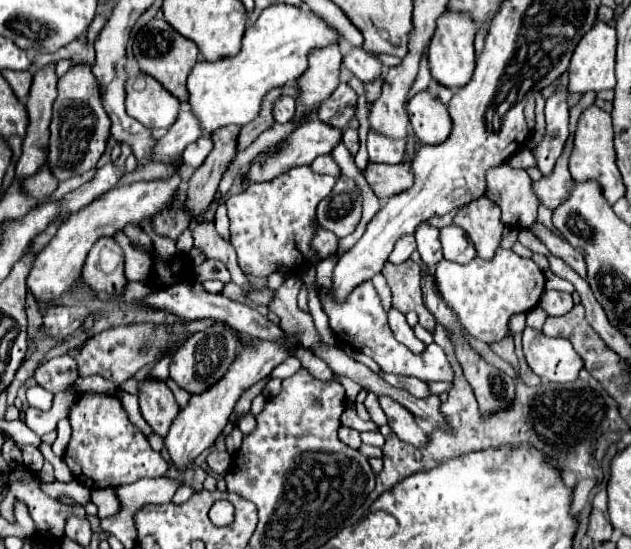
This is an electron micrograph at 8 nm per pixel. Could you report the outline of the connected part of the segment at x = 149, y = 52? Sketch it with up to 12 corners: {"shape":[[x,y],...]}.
{"shape":[[166,20],[136,32],[134,56],[180,102],[200,54]]}

